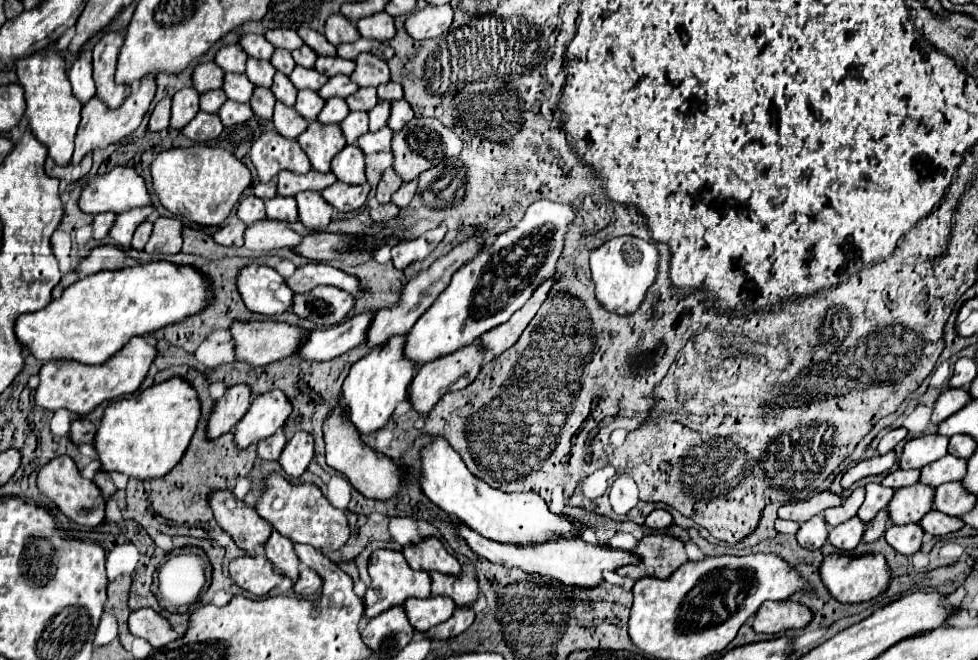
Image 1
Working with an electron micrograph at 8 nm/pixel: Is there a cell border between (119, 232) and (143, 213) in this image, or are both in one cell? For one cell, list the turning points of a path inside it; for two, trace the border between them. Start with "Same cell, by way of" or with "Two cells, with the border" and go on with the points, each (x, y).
Same cell, by way of (129, 221)

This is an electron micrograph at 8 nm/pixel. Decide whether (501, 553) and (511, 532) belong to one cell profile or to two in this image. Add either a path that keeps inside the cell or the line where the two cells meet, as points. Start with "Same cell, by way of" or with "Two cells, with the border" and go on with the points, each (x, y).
Two cells, with the border (470, 528), (481, 534), (481, 536), (485, 536), (485, 538), (505, 544), (525, 545), (545, 543), (547, 540), (550, 540)

